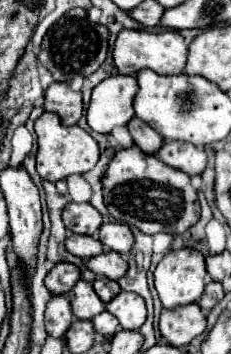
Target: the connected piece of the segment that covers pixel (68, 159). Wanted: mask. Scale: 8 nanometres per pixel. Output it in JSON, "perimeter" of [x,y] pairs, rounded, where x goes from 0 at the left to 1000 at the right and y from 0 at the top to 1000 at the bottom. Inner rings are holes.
{"perimeter":[[[186,316],[152,345],[152,379],[160,379],[160,486],[186,508],[247,514],[307,492],[368,492],[385,486],[420,452],[429,452],[429,412],[394,390],[385,373],[368,373],[351,356],[273,356],[255,328],[229,316]]]}

